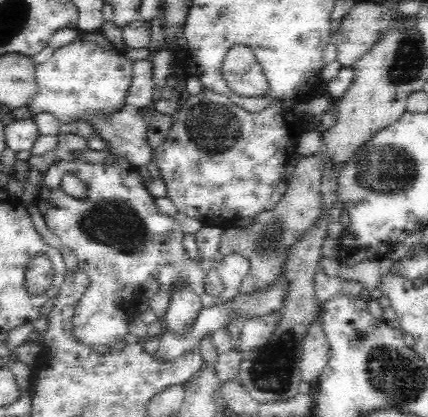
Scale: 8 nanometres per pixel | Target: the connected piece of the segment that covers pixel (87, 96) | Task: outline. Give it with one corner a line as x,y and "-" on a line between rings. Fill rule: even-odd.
100,29
78,32
76,40
58,48
42,64
35,66
37,91
28,104
32,115
50,112
61,122
80,121
86,115
119,111
132,82
133,62
111,44

